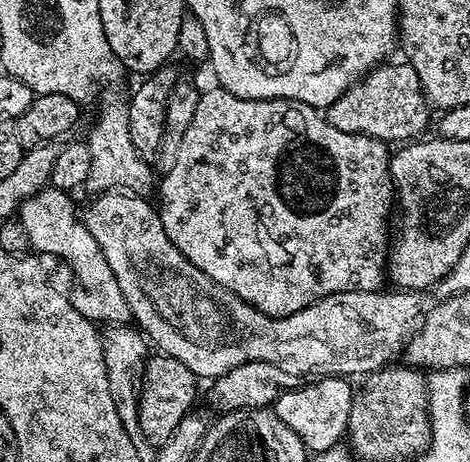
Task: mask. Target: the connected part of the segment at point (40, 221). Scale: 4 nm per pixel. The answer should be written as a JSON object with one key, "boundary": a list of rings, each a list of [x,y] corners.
{"boundary":[[[49,185],[28,197],[20,208],[22,231],[26,234],[27,241],[39,251],[39,256],[51,255],[70,266],[70,271],[78,282],[78,288],[69,292],[70,303],[76,313],[95,325],[129,324],[132,316],[128,301],[124,301],[124,293],[120,293],[120,281],[116,281],[116,273],[112,273],[108,261],[104,261],[104,253],[100,245],[96,245],[96,237],[88,233],[88,229],[82,224],[79,208],[74,208],[70,199],[73,198],[67,192]]]}

